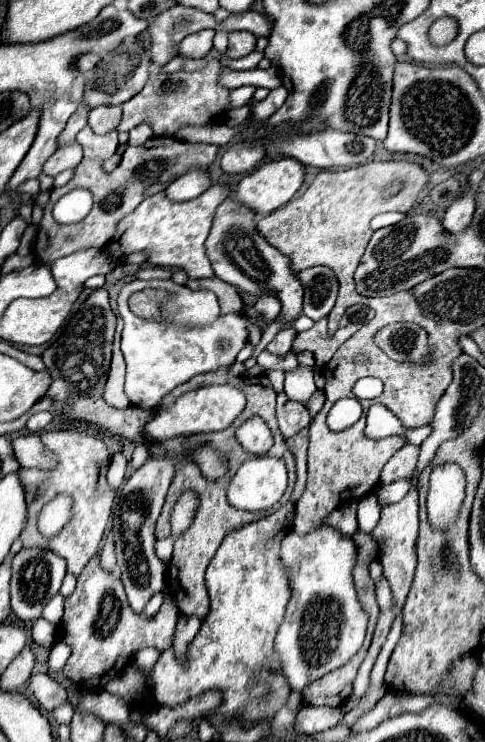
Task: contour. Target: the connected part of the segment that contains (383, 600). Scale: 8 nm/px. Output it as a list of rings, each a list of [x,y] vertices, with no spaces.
[[[382,579],[376,583],[376,599],[378,599],[378,605],[380,609],[388,609],[392,607],[392,593],[390,593],[390,587],[388,587],[388,581]]]

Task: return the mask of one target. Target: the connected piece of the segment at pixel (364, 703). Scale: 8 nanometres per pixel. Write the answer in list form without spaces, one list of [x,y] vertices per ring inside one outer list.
[[[398,615],[396,621],[394,621],[394,625],[392,625],[392,629],[390,629],[390,635],[388,635],[388,639],[386,639],[386,643],[384,643],[378,659],[376,659],[376,665],[374,665],[374,669],[372,669],[372,673],[370,673],[370,687],[368,687],[366,695],[360,699],[360,703],[358,703],[352,711],[348,711],[348,713],[342,717],[342,723],[352,725],[360,715],[364,715],[366,711],[370,711],[370,709],[386,695],[386,683],[384,683],[386,663],[388,663],[388,659],[390,659],[392,649],[396,647],[398,639],[400,639],[400,629],[402,629],[402,625],[400,625],[400,615]]]

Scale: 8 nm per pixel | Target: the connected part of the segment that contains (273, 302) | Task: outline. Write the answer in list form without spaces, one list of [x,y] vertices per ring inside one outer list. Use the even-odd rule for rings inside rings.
[[[262,295],[254,307],[268,323],[280,313],[280,301],[278,301],[278,297],[272,297],[272,295]]]

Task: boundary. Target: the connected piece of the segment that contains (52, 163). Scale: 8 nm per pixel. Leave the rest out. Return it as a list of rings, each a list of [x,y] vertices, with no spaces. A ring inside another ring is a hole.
[[[78,143],[66,145],[62,149],[58,149],[46,163],[44,163],[44,173],[50,177],[56,177],[58,173],[62,173],[64,169],[76,167],[82,161],[82,147]]]

